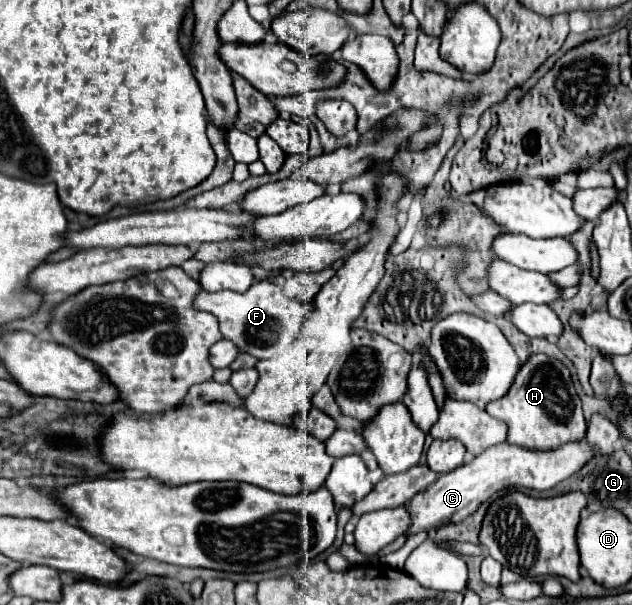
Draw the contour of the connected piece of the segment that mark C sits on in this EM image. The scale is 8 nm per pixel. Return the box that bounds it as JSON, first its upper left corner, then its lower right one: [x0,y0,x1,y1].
[406,440,598,534]

